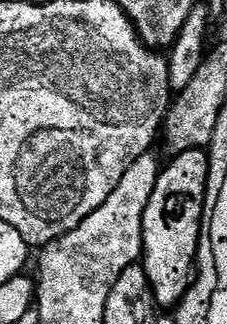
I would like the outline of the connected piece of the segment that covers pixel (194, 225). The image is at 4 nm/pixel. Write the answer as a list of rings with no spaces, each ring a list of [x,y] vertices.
[[[189,149],[183,153],[175,153],[169,158],[171,161],[165,162],[164,168],[159,172],[156,179],[156,187],[152,191],[152,199],[148,199],[148,207],[144,211],[144,219],[142,220],[142,255],[140,258],[140,264],[145,269],[148,279],[150,280],[150,286],[154,292],[155,302],[159,306],[171,305],[171,307],[177,306],[185,297],[186,292],[189,291],[192,284],[192,278],[196,272],[196,262],[198,259],[198,240],[202,238],[202,212],[206,210],[206,184],[208,183],[208,175],[210,174],[210,155],[206,149]]]

